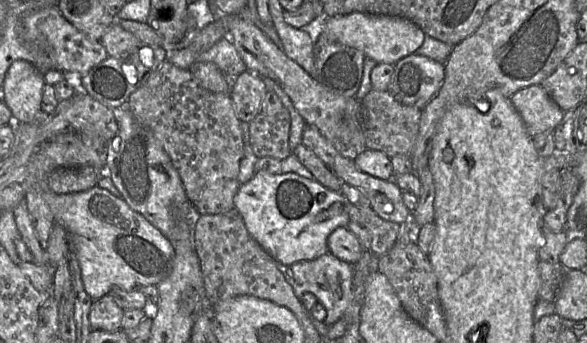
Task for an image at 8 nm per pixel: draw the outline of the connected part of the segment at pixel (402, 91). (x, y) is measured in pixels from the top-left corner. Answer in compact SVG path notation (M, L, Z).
M413 53L394 65L390 94L401 104L423 110L445 79L445 65Z

